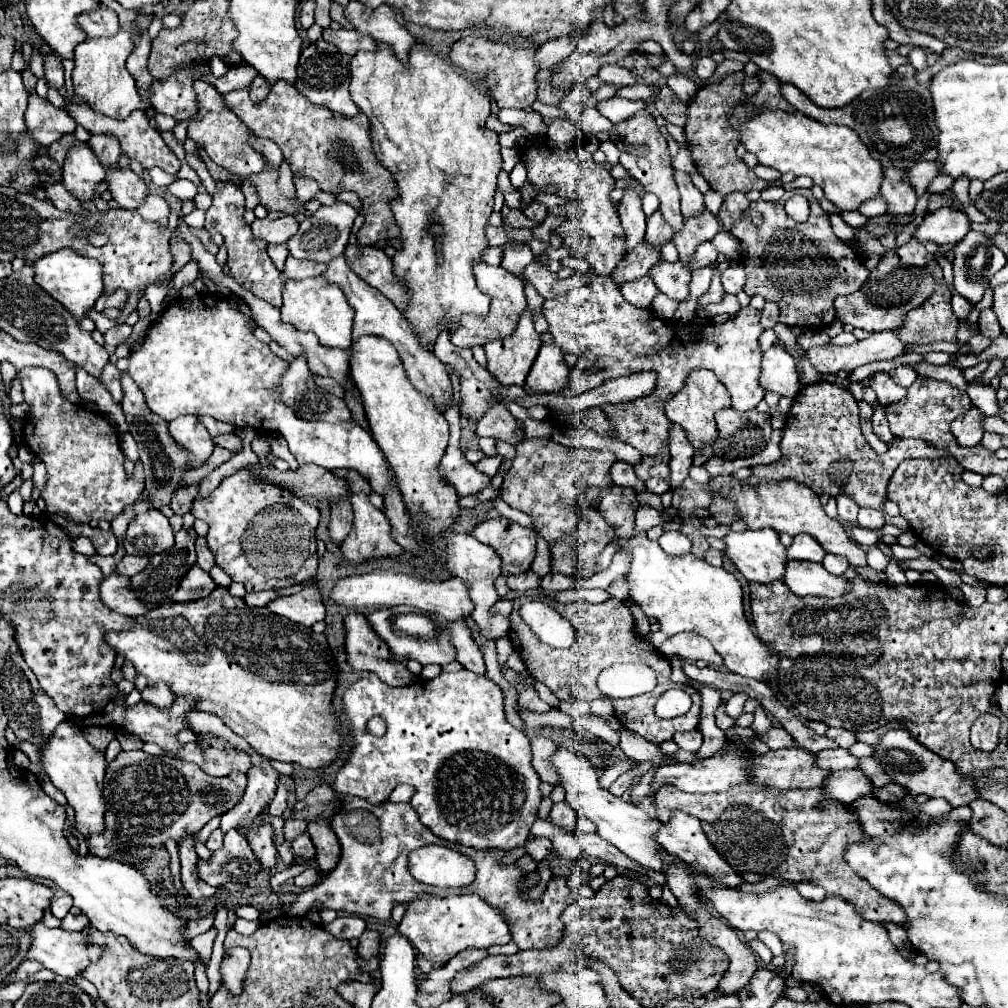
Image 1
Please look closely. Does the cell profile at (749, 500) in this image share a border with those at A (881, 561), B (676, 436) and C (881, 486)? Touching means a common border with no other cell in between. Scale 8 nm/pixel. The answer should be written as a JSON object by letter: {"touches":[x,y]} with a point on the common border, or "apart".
{"A":{"touches":[866,557]},"B":{"touches":[681,484]},"C":{"touches":[804,484]}}

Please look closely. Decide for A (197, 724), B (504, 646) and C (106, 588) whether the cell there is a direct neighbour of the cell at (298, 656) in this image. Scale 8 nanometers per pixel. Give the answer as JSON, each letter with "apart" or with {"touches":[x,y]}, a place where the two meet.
{"A":{"touches":[232,730]},"B":"apart","C":{"touches":[148,611]}}

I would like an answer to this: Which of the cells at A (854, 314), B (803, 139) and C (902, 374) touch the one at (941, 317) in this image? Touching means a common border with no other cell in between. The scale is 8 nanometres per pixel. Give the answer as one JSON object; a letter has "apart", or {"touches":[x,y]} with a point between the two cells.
{"A":{"touches":[917,307]},"B":"apart","C":"apart"}

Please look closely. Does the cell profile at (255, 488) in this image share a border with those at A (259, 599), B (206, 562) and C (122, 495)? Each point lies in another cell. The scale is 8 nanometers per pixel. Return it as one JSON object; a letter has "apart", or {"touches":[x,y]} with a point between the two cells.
{"A":{"touches":[263,590]},"B":{"touches":[210,550]},"C":"apart"}

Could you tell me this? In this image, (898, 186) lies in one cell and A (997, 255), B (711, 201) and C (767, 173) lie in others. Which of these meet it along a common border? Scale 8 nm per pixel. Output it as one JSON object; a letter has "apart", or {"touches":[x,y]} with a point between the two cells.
{"A":"apart","B":"apart","C":"apart"}

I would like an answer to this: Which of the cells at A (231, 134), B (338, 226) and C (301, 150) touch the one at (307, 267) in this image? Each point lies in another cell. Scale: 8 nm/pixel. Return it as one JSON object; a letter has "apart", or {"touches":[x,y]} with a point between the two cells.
{"A":"apart","B":{"touches":[307,259]},"C":"apart"}

